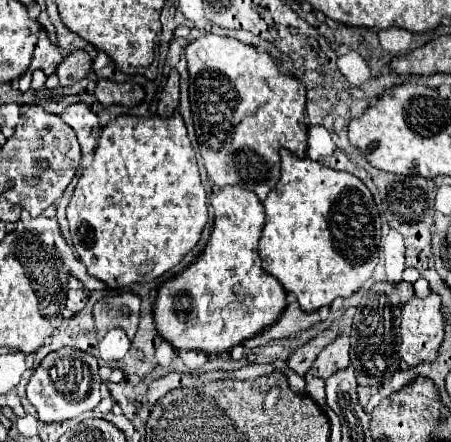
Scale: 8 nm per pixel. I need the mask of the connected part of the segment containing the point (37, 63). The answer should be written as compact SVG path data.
M42 33L42 37L36 43L36 51L32 55L32 63L30 63L30 71L34 69L42 69L46 75L56 71L56 65L64 59L64 53L60 53L50 41L48 37Z

